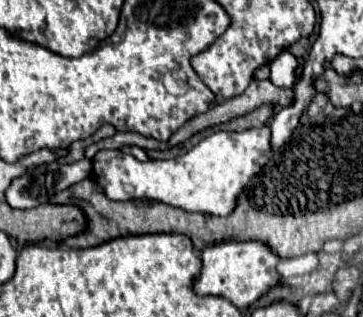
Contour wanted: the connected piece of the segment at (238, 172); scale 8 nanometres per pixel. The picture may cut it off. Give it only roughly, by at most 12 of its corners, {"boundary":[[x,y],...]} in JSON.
{"boundary":[[267,125],[217,131],[141,163],[99,151],[115,201],[157,199],[225,217],[273,157]]}

